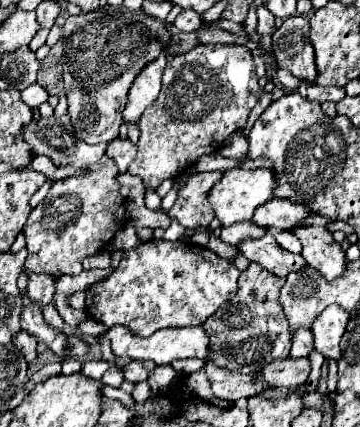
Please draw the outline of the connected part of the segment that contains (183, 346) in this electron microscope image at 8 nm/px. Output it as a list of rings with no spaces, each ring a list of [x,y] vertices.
[[[114,325],[108,331],[100,333],[98,341],[108,339],[112,353],[116,357],[128,357],[128,359],[140,359],[140,361],[154,361],[156,365],[168,365],[174,359],[184,359],[184,357],[200,357],[204,359],[208,353],[208,337],[202,327],[184,327],[184,329],[160,329],[152,333],[150,337],[136,337],[130,329],[124,329],[122,325]]]

